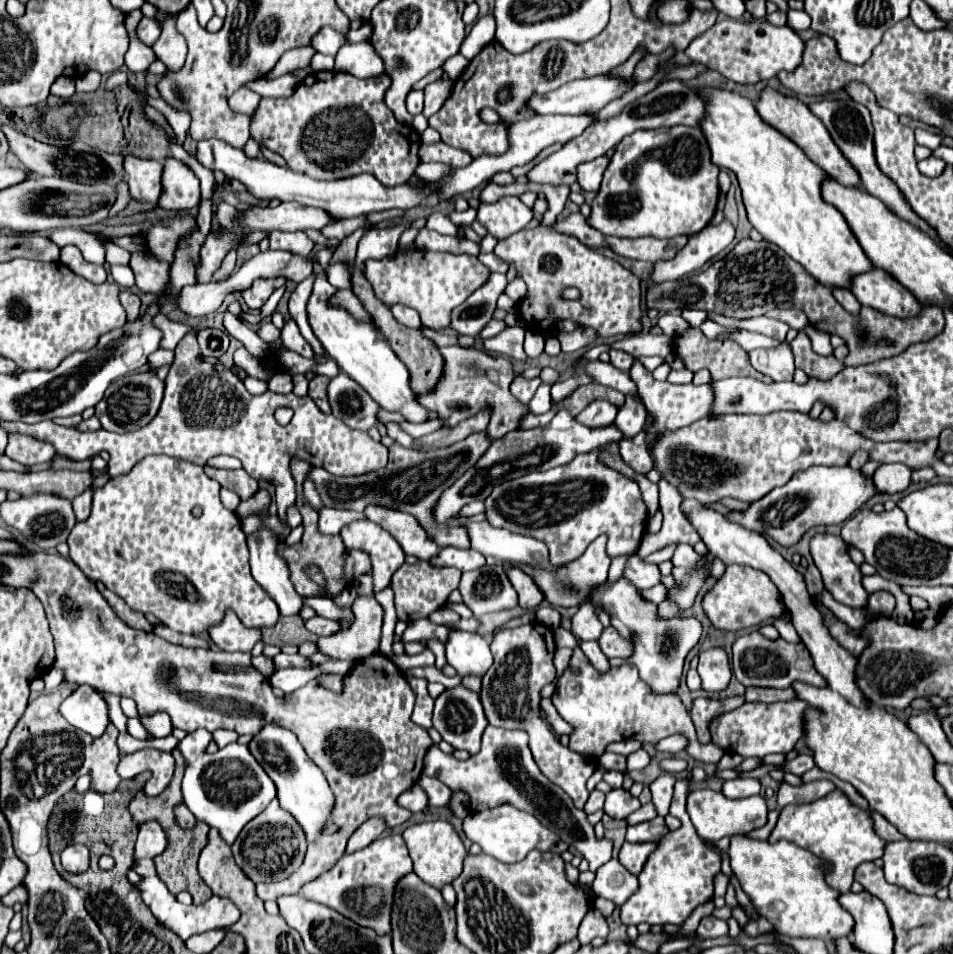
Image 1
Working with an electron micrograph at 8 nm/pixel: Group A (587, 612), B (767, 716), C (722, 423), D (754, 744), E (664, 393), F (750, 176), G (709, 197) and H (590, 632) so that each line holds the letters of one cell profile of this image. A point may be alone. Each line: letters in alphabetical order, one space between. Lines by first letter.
A H
B D
C
E
F
G

